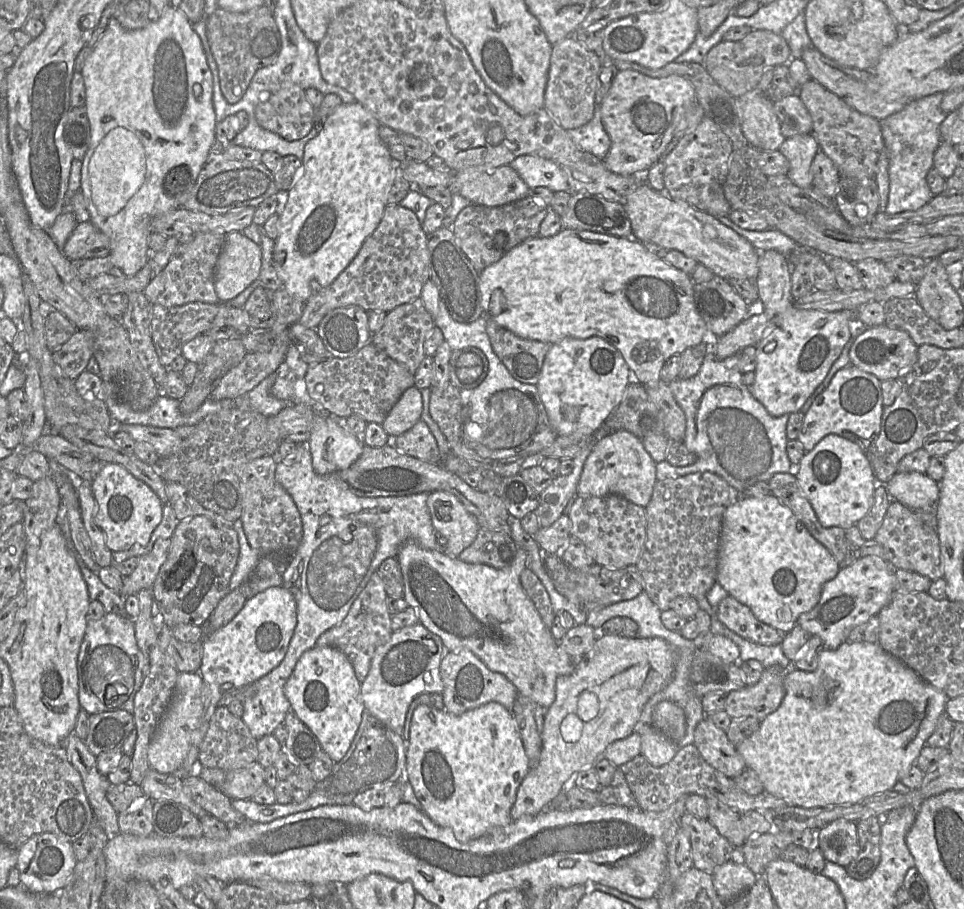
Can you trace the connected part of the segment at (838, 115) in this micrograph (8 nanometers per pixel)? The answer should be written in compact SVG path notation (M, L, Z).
M813 78L800 86L796 94L813 121L812 135L833 161L840 177L875 180L877 162L884 150L880 121L850 107Z

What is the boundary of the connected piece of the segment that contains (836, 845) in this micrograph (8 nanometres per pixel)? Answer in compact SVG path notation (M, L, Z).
M837 819L816 832L817 848L825 860L846 867L859 853L859 839L856 823Z

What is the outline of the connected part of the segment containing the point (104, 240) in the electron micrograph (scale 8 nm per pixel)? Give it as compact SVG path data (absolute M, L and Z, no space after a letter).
M90 221L77 223L62 249L71 261L106 257L109 252L109 238Z

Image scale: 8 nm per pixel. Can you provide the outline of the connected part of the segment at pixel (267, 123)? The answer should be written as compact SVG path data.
M280 82L280 88L255 109L258 124L288 141L308 135L314 126L314 109L306 91L292 82Z

